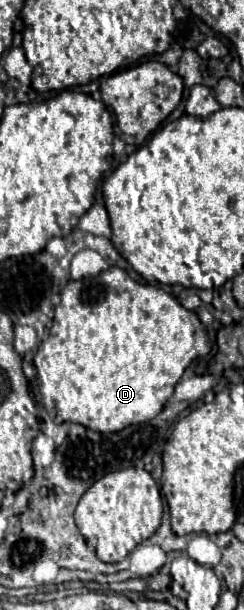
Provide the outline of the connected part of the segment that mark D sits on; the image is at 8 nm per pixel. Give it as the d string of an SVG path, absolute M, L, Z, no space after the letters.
M110 266L94 278L70 280L60 296L62 302L56 306L56 322L52 320L50 336L40 344L34 356L40 394L54 402L56 422L76 422L100 434L148 422L158 416L170 400L188 364L211 350L208 334L196 312L186 310L160 286L132 280L118 266Z

